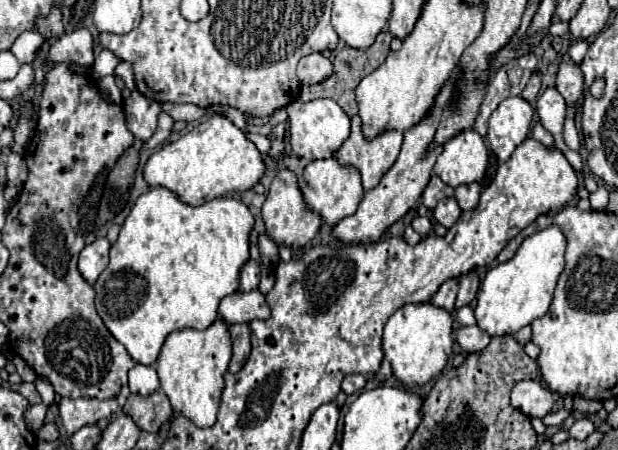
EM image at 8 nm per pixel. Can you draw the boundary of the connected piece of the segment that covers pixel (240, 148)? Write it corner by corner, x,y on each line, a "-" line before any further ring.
213,114
175,142
159,148
145,164
143,178
149,186
171,190
187,206
201,206
217,196
233,196
253,188
265,172
263,158
253,142
225,116

